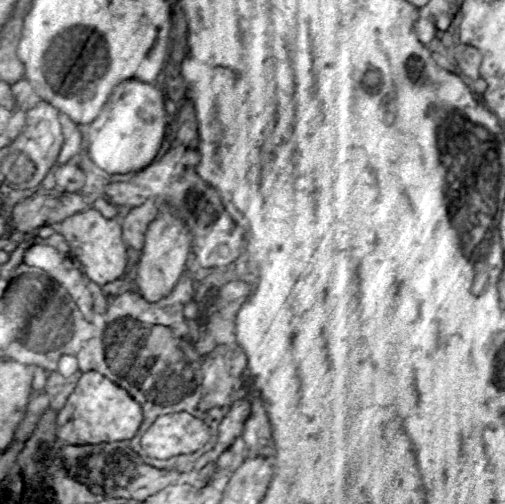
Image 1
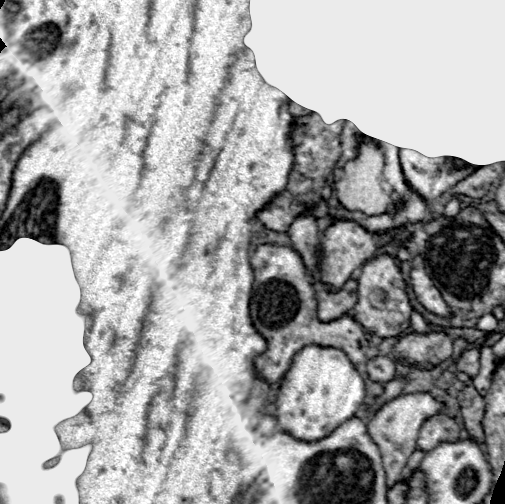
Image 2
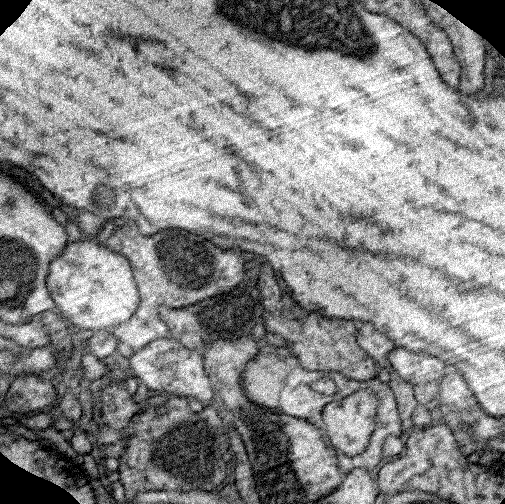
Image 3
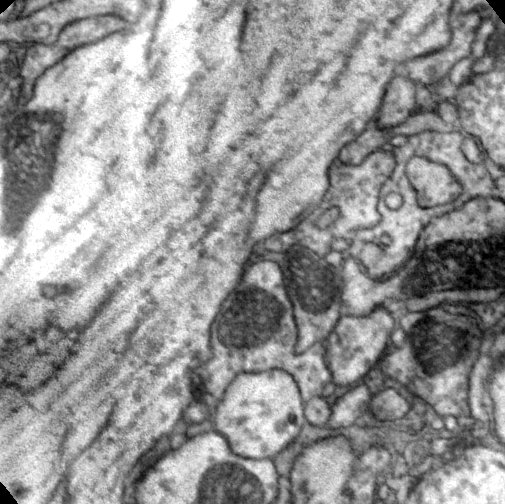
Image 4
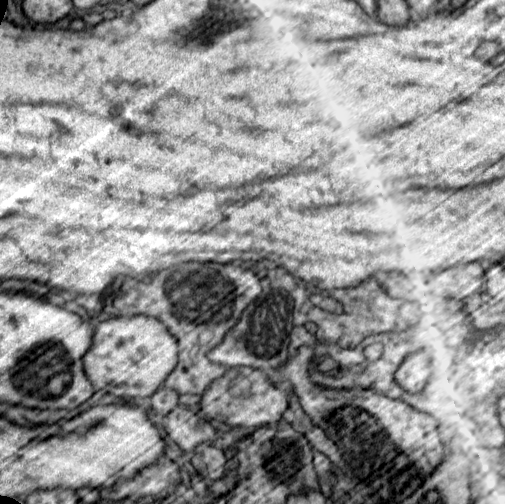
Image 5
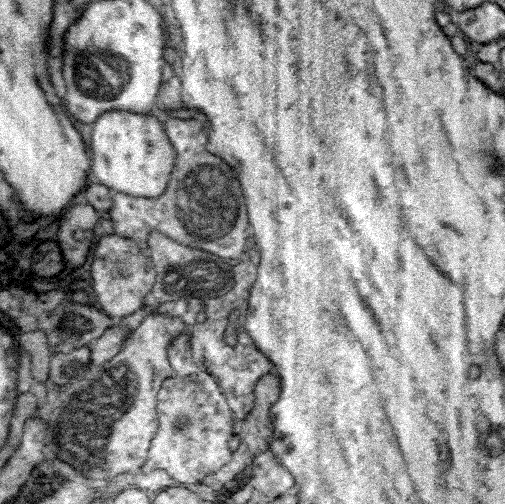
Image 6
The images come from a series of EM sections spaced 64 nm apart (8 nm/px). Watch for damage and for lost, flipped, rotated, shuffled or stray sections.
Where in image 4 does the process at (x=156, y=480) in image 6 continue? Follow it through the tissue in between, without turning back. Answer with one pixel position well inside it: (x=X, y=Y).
(x=470, y=147)

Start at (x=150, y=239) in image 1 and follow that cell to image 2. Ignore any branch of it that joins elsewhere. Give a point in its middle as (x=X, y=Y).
(x=345, y=245)

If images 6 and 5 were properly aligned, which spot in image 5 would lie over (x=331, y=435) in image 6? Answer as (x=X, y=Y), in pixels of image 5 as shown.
(x=443, y=210)

